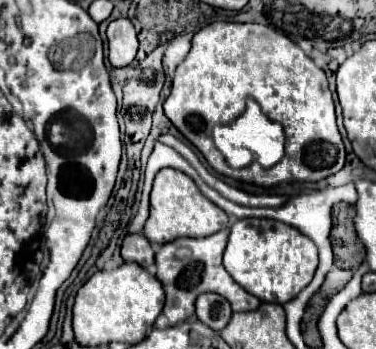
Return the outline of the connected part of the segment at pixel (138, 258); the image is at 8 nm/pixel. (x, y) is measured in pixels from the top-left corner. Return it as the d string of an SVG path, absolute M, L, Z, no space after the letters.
M126 235L122 241L122 257L124 261L134 261L142 267L150 267L154 263L154 251L144 235Z

